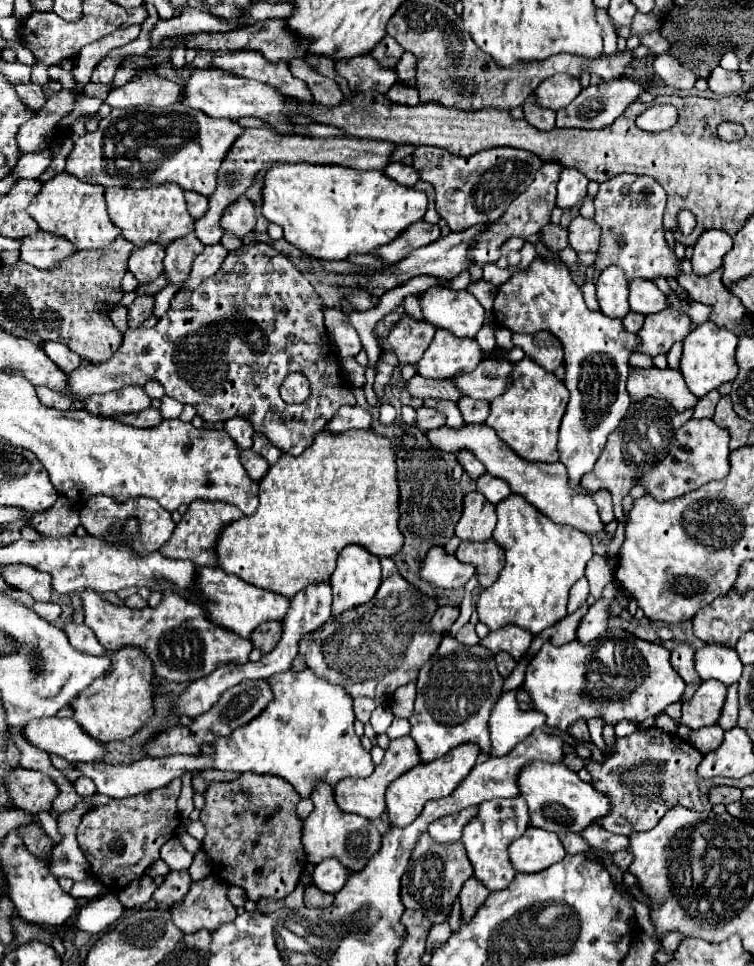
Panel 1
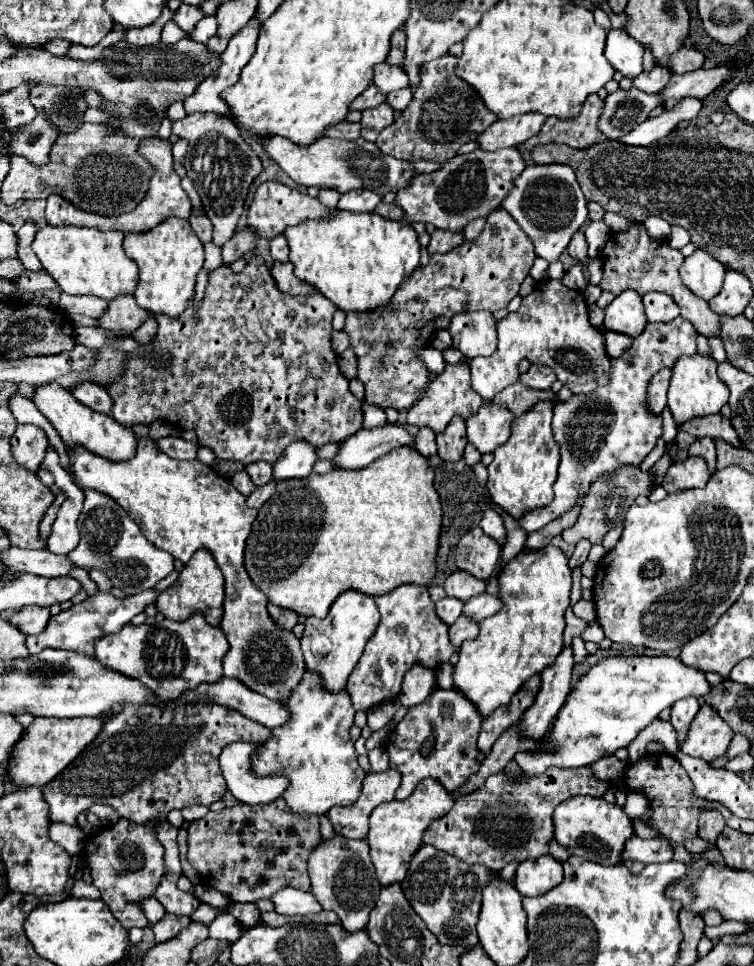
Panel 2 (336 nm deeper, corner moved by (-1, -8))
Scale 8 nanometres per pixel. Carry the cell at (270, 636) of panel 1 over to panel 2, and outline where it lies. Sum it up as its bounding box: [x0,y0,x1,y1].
[268,604,298,630]

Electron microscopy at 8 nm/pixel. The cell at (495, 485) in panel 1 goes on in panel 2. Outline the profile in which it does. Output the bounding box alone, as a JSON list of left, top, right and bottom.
[518,316,696,532]

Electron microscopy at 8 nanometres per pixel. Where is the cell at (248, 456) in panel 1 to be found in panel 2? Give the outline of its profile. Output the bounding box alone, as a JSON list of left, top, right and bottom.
[248,480,276,508]

